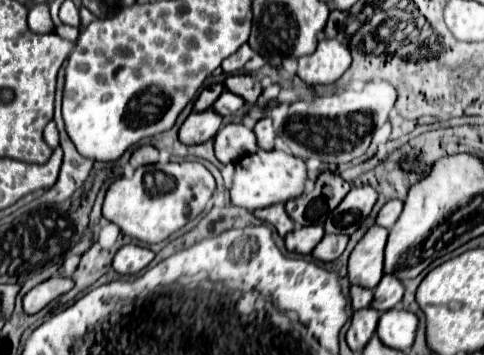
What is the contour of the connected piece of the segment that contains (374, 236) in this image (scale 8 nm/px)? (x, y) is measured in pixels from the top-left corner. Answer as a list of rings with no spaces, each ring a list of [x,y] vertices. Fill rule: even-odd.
[[[372,226],[362,240],[354,246],[348,260],[348,278],[350,284],[358,284],[364,288],[374,288],[384,276],[384,246],[386,246],[388,230],[380,226]]]

